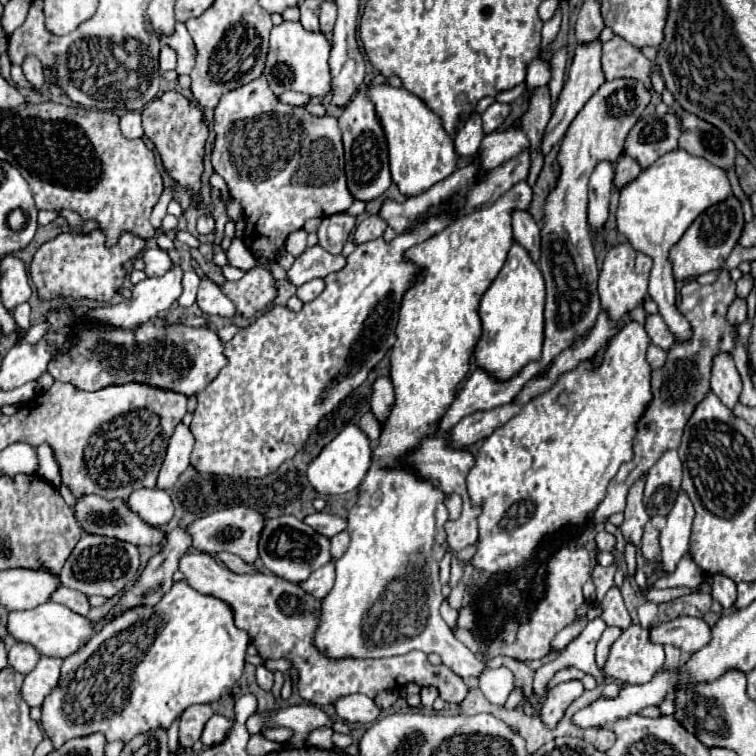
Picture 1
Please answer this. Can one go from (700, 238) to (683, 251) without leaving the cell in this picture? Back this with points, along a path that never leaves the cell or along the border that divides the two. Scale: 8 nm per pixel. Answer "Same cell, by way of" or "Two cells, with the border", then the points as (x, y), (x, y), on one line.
Same cell, by way of (695, 251)

